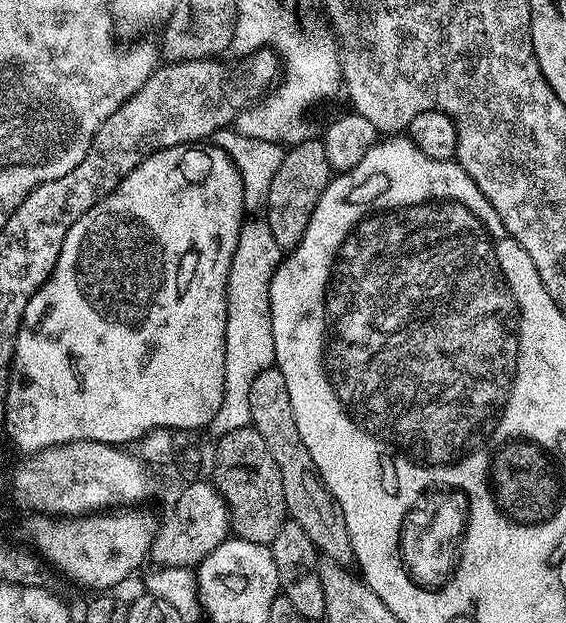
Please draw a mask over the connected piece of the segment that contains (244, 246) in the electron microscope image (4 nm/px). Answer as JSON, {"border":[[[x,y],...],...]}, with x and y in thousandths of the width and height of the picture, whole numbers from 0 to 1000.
{"border":[[[468,352],[429,353],[417,403],[410,409],[410,429],[403,435],[399,462],[396,640],[389,647],[389,660],[382,660],[367,684],[369,693],[378,693],[380,703],[442,682],[445,647],[438,642],[438,634],[445,629],[445,613],[451,612],[452,602],[459,602],[459,596],[484,586],[477,456],[500,411],[502,403],[488,390]]]}

